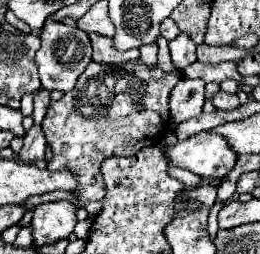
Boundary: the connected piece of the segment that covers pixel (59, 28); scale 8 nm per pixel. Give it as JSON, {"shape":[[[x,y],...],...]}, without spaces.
{"shape":[[[46,21],[40,39],[42,39],[42,47],[36,53],[36,65],[38,65],[42,87],[48,89],[48,91],[58,89],[58,91],[64,91],[64,93],[74,89],[78,75],[92,61],[92,47],[90,47],[88,35],[82,33],[82,29],[78,29],[74,25]]]}

